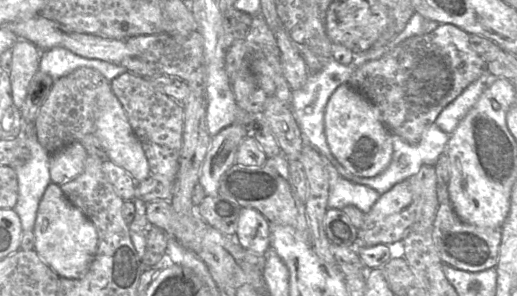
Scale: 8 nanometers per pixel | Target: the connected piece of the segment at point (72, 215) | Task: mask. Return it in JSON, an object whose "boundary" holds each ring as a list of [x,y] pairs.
{"boundary":[[[50,183],[39,203],[35,225],[34,250],[60,278],[78,279],[89,269],[98,245],[95,225],[64,195],[60,185]]]}

